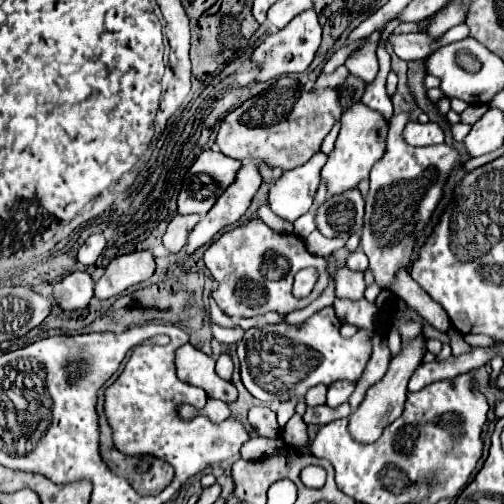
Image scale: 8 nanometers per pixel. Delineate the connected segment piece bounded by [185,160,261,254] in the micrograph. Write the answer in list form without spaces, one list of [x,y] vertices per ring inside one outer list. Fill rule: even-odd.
[[[255,160],[245,162],[241,166],[241,170],[237,172],[233,184],[219,196],[215,206],[193,228],[193,232],[189,234],[189,242],[187,242],[185,250],[189,254],[195,252],[203,244],[211,242],[213,236],[223,226],[231,226],[233,222],[237,222],[251,206],[251,200],[257,194],[259,186],[261,186],[261,174],[259,174],[257,162]]]

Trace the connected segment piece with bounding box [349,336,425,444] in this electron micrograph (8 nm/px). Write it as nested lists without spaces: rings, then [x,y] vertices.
[[[417,336],[417,338],[407,340],[407,342],[401,344],[401,352],[397,356],[393,356],[387,374],[367,390],[365,400],[361,402],[361,406],[349,416],[349,432],[351,432],[351,436],[355,440],[365,442],[365,444],[377,440],[381,436],[381,432],[385,430],[385,426],[389,426],[393,420],[397,420],[401,416],[403,402],[405,402],[405,396],[407,396],[409,376],[423,362],[423,356],[425,356],[425,340],[423,340],[423,336]]]

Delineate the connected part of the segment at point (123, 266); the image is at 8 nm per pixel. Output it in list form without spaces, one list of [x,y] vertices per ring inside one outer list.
[[[137,250],[131,254],[123,254],[113,258],[105,274],[95,284],[95,296],[99,300],[113,298],[127,290],[129,286],[135,286],[147,278],[151,278],[155,272],[155,260],[149,250]]]

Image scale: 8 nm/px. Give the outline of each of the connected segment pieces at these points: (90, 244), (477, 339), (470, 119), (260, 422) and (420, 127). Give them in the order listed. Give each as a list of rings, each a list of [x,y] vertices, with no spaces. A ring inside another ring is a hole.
[[[93,234],[93,236],[89,236],[89,238],[85,240],[85,244],[79,248],[77,260],[79,260],[81,264],[85,264],[85,266],[91,266],[91,264],[97,262],[99,254],[103,252],[103,248],[105,248],[105,238],[103,238],[103,234]]]
[[[466,334],[463,339],[471,346],[489,347],[496,343],[493,338],[482,334]]]
[[[469,106],[469,108],[461,114],[461,118],[463,118],[465,124],[475,124],[487,110],[489,110],[489,106]]]
[[[255,406],[249,410],[249,424],[257,432],[257,436],[277,436],[279,438],[279,426],[275,420],[275,412],[265,406]]]
[[[407,122],[403,130],[403,138],[409,146],[431,146],[431,144],[441,144],[443,142],[443,130],[435,122]]]

